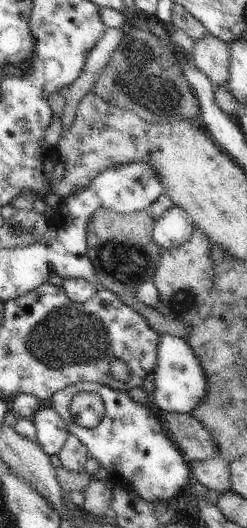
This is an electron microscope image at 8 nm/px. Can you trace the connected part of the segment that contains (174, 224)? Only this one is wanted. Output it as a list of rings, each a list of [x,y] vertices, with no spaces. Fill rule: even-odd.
[[[172,205],[155,221],[152,240],[160,246],[160,255],[170,248],[182,246],[195,231],[192,218],[182,206]]]

